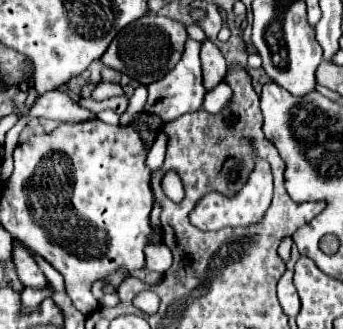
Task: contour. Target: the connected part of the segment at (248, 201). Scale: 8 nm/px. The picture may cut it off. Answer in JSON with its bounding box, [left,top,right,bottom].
[190,158,272,230]

